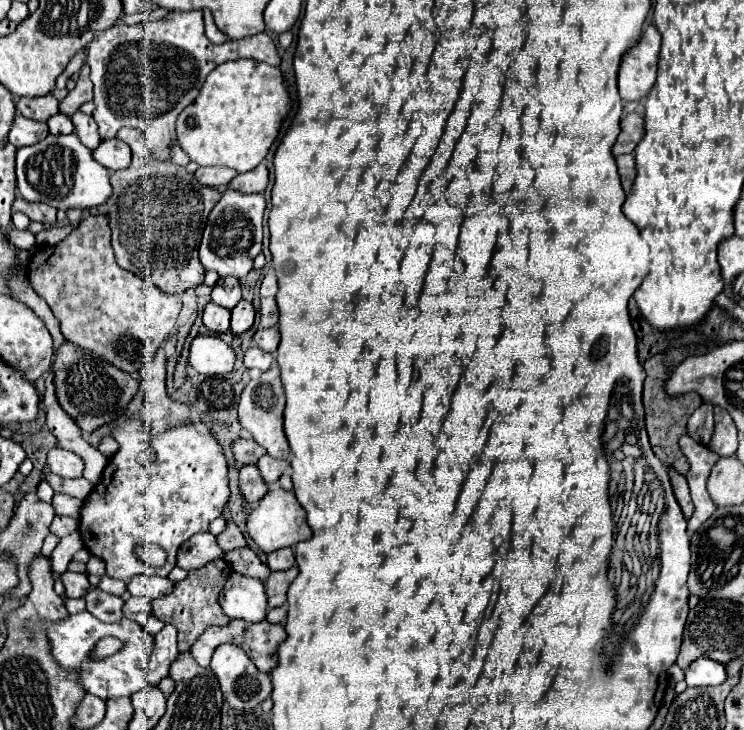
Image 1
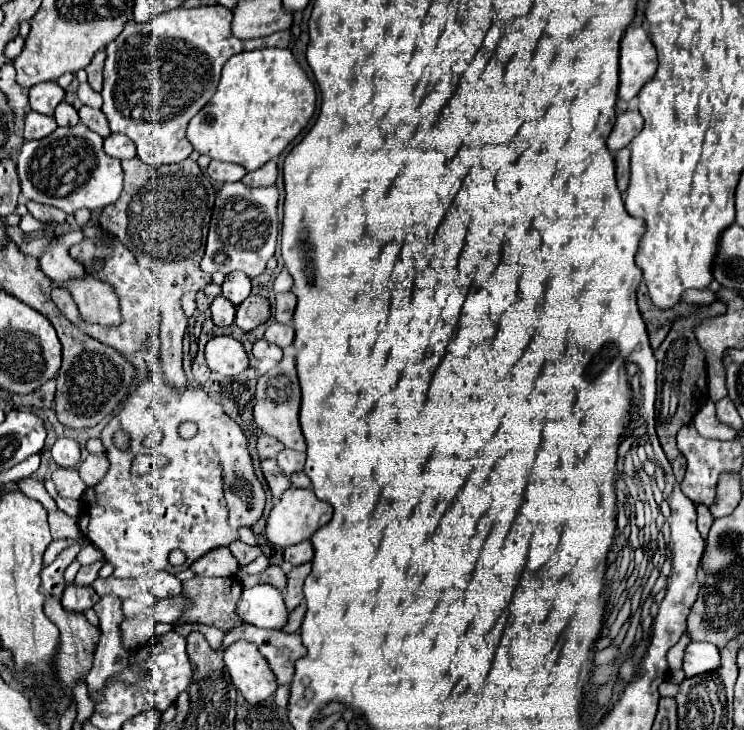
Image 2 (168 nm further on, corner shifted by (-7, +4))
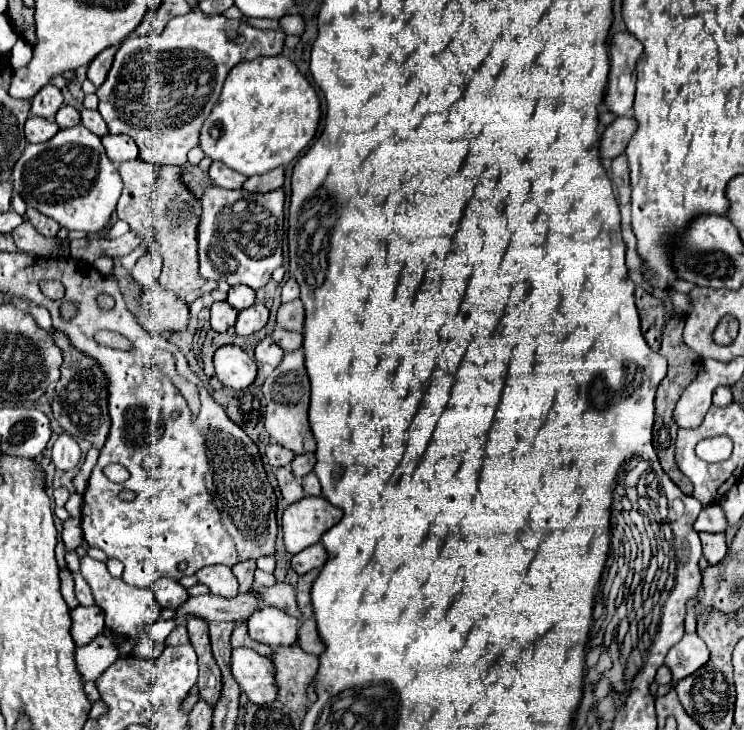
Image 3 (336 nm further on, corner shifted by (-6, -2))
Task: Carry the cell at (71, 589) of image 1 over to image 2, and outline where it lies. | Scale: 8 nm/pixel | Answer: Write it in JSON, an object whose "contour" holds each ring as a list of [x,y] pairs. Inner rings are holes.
{"contour":[[[69,584],[61,598],[63,608],[69,612],[85,612],[93,608],[97,602],[99,602],[99,596],[91,586],[75,586],[75,584]]]}

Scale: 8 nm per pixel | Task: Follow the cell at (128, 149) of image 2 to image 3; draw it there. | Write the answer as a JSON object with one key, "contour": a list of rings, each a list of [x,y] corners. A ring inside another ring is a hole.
{"contour":[[[106,134],[102,138],[102,144],[106,148],[108,158],[114,164],[122,164],[126,160],[136,160],[138,158],[138,146],[130,136],[114,136],[114,134]]]}

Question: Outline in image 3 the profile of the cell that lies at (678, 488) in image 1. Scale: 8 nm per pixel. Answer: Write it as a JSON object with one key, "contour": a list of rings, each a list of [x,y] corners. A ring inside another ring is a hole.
{"contour":[[[702,532],[700,540],[702,540],[702,548],[704,548],[704,558],[710,564],[718,564],[726,556],[728,546],[726,546],[724,534],[706,534],[706,532]]]}

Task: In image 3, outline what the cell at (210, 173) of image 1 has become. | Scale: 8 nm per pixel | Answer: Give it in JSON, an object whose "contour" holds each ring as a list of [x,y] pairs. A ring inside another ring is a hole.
{"contour":[[[212,162],[210,166],[210,178],[216,186],[220,188],[228,188],[228,190],[236,190],[236,188],[242,188],[242,184],[246,182],[246,176],[224,166],[222,162]]]}

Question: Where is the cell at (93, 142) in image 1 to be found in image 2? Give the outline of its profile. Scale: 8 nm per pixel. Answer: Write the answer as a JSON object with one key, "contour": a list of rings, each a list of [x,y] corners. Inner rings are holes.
{"contour":[[[83,106],[83,108],[79,110],[79,116],[81,116],[81,122],[83,122],[85,126],[89,126],[91,130],[95,130],[99,136],[107,138],[107,136],[111,134],[109,124],[107,124],[107,118],[103,116],[101,110],[95,110],[95,108],[91,108],[91,106]]]}

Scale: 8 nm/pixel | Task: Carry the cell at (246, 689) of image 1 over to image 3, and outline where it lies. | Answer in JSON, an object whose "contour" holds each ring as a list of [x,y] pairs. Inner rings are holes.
{"contour":[[[234,648],[230,666],[240,690],[252,704],[262,706],[276,700],[274,666],[266,656],[250,648]]]}

